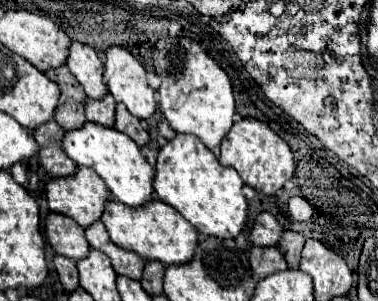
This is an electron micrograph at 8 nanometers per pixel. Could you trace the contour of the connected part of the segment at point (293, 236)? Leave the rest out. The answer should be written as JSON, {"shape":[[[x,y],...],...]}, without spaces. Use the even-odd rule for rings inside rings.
{"shape":[[[284,230],[280,242],[278,242],[278,250],[286,256],[286,262],[290,268],[298,268],[298,260],[300,260],[300,252],[302,252],[302,246],[304,246],[304,236],[298,234],[298,232],[290,232],[290,230]]]}

